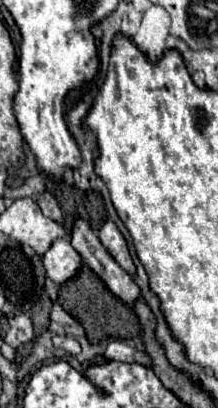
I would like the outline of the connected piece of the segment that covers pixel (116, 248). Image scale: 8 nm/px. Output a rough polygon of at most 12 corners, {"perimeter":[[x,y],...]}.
{"perimeter":[[111,219],[99,239],[129,275],[135,275],[127,241]]}

